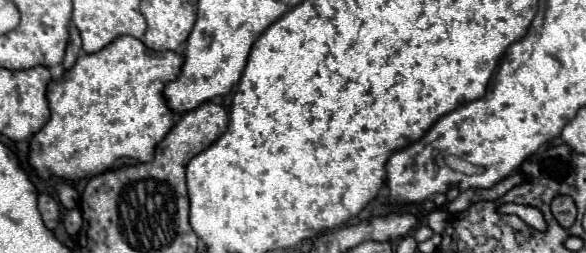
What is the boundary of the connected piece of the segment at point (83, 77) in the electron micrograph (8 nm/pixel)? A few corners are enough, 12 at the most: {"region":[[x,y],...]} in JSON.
{"region":[[130,35],[50,81],[42,179],[150,161],[182,55]]}

